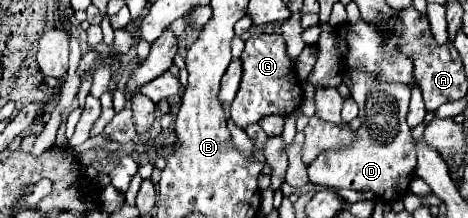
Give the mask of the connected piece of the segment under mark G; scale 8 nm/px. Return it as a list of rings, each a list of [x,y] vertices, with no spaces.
[[[262,33],[248,37],[242,53],[242,69],[242,83],[230,111],[230,119],[236,123],[236,127],[244,129],[252,123],[258,123],[266,115],[290,115],[300,107],[302,87],[292,67],[292,61],[286,55],[282,35]]]

